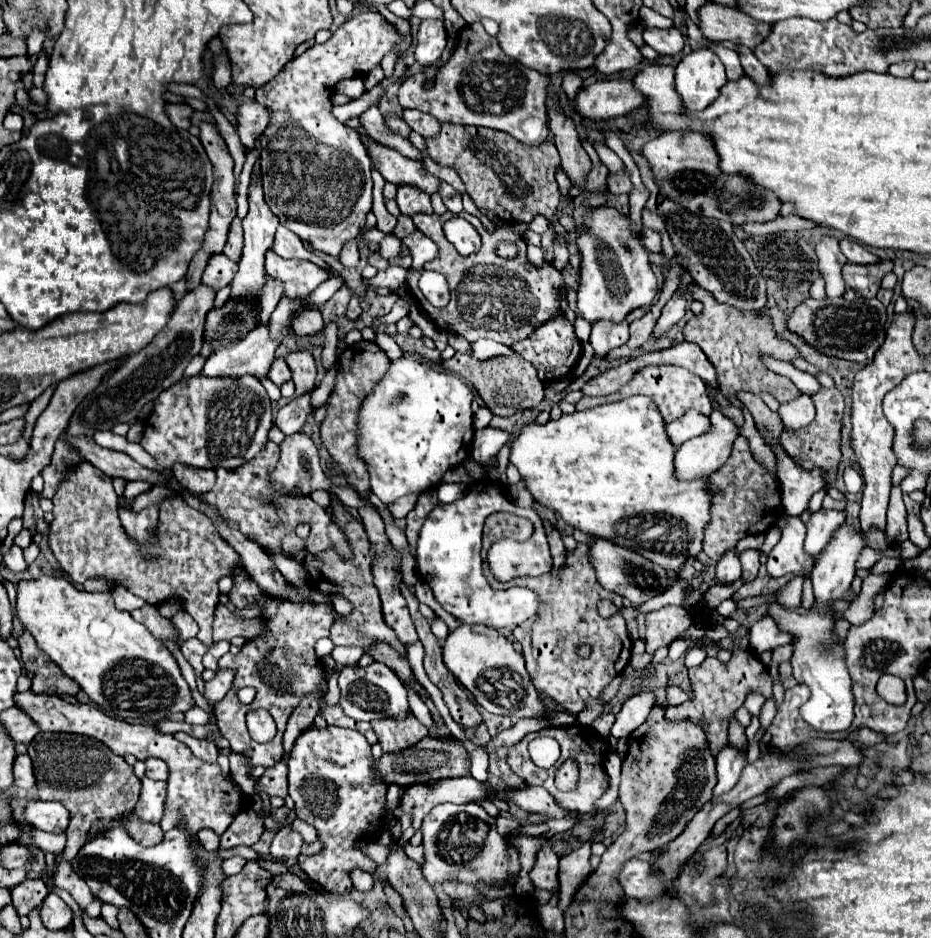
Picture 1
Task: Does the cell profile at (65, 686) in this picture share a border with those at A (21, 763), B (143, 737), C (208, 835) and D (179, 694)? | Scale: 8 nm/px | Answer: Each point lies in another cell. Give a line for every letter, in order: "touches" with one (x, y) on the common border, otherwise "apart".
A: apart
B: touches (43, 693)
C: apart
D: touches (51, 659)

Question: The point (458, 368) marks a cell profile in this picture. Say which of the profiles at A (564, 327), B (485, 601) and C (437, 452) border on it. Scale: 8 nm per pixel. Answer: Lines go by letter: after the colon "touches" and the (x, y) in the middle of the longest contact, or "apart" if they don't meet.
A: touches (533, 366)
B: apart
C: touches (457, 375)

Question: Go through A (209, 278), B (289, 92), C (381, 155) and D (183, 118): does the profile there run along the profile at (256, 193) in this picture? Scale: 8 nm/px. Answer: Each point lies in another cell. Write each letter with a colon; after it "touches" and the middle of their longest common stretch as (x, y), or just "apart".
A: touches (235, 273)
B: touches (266, 201)
C: apart
D: apart

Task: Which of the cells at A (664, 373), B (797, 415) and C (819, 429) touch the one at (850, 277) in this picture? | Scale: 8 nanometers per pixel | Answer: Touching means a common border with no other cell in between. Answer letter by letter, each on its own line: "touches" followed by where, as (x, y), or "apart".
A: apart
B: apart
C: apart

